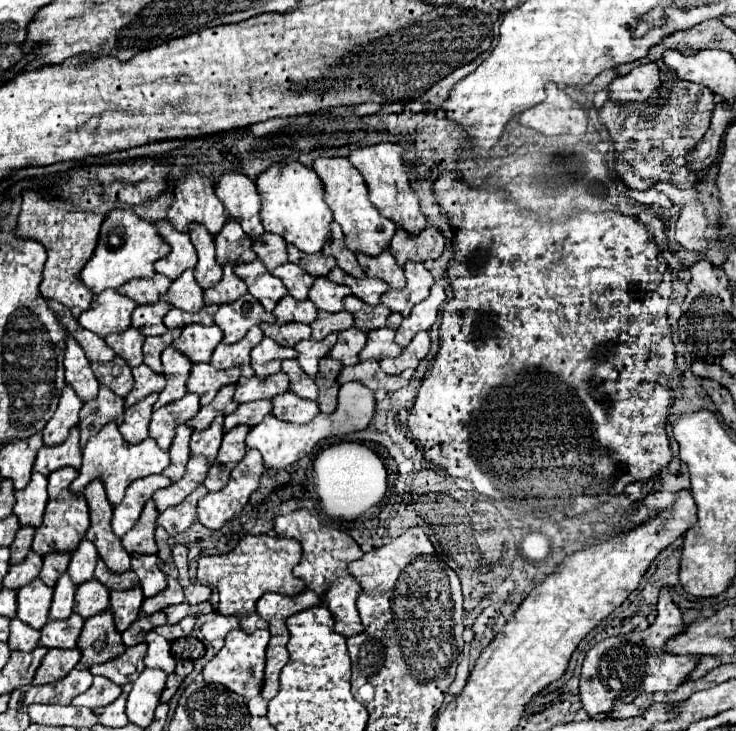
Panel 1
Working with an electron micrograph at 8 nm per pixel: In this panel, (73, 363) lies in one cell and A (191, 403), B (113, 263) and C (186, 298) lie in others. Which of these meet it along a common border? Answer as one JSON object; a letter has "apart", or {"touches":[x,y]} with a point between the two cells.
{"A":"apart","B":"apart","C":"apart"}

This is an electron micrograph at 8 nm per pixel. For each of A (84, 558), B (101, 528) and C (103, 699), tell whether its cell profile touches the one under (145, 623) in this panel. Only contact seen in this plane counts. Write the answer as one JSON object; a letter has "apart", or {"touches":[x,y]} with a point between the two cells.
{"A":"apart","B":"apart","C":"apart"}

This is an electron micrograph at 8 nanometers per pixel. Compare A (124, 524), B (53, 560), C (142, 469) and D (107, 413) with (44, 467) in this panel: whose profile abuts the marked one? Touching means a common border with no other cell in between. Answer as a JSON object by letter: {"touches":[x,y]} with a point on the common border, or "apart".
{"A":"apart","B":"apart","C":{"touches":[81,457]},"D":{"touches":[79,435]}}

